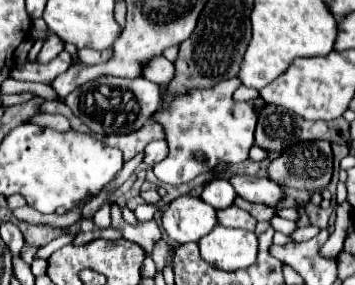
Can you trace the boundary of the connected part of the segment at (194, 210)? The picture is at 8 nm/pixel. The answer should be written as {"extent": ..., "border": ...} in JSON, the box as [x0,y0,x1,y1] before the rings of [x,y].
{"extent":[161,194,215,244],"border":[[[189,194],[175,198],[163,212],[161,220],[167,236],[179,244],[199,242],[199,238],[209,234],[215,224],[215,208],[207,206],[207,202],[203,202],[201,198]]]}

